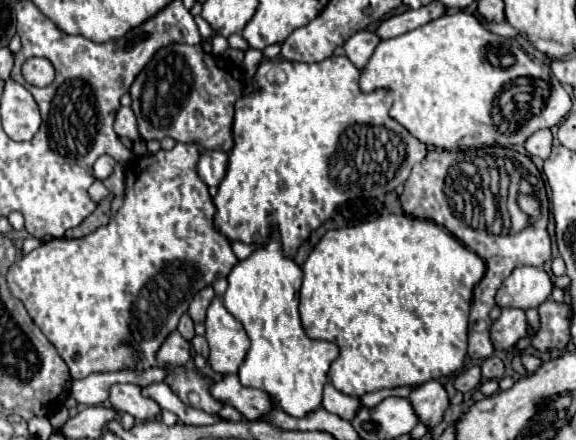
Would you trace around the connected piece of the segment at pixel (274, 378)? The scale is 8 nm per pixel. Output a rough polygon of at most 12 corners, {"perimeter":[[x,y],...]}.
{"perimeter":[[278,232],[222,298],[250,338],[238,370],[296,418],[320,408],[334,342],[306,336],[302,268]]}

